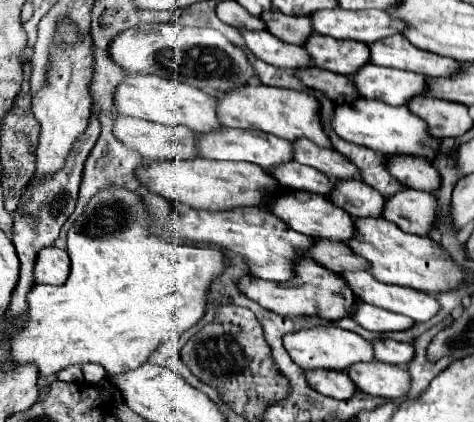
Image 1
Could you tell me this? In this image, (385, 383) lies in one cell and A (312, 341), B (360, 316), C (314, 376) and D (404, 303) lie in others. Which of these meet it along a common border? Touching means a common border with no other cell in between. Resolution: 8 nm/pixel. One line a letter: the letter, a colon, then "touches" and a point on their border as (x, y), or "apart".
A: touches (359, 362)
B: apart
C: touches (352, 380)
D: apart

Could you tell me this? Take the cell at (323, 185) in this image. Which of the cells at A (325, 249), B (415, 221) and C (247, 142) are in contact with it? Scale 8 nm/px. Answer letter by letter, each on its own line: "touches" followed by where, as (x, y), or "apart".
A: apart
B: apart
C: touches (280, 163)

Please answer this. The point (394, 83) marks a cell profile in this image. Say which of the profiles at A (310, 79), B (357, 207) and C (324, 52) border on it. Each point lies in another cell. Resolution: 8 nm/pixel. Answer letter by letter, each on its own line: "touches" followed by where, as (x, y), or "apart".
A: touches (355, 86)
B: apart
C: touches (359, 68)

